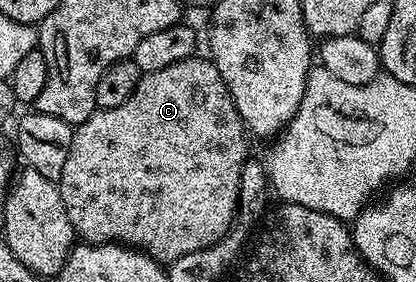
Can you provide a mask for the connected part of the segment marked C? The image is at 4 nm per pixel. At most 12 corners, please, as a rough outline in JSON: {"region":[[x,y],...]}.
{"region":[[216,63],[75,127],[73,235],[170,263],[236,221],[246,127]]}

